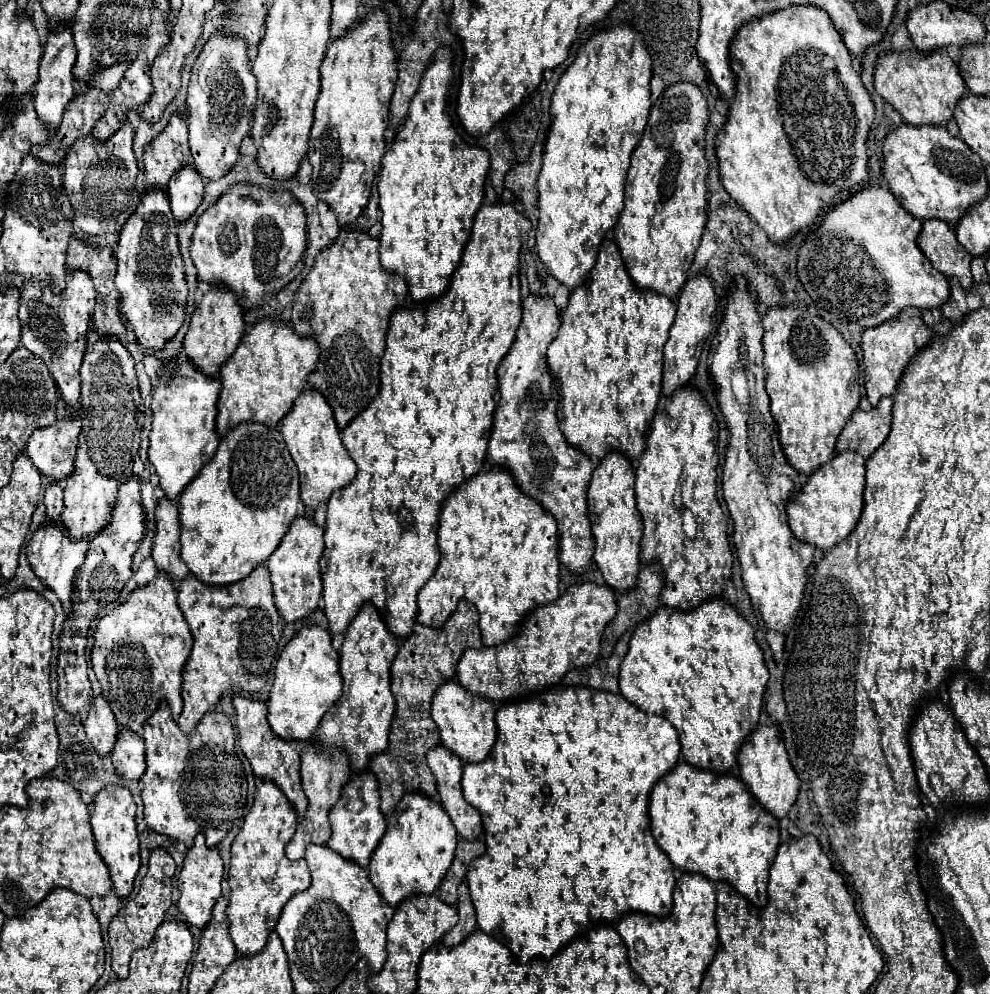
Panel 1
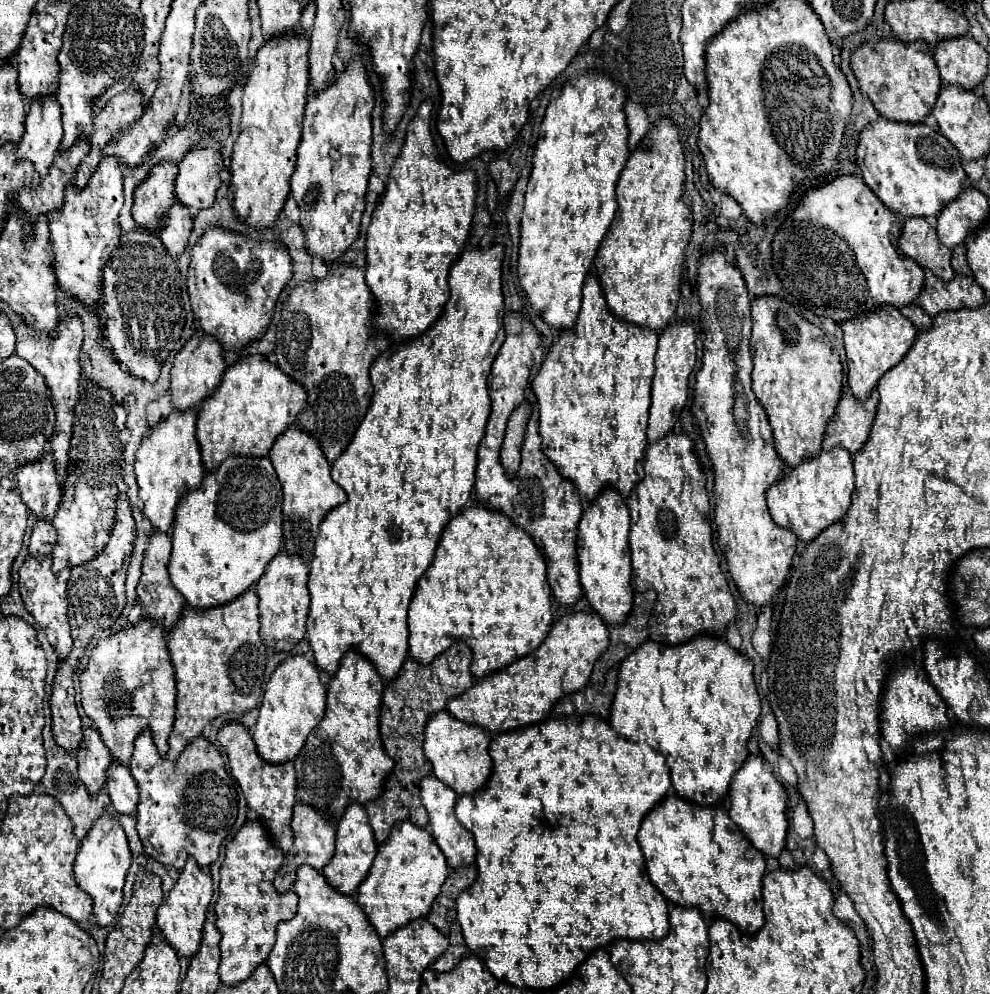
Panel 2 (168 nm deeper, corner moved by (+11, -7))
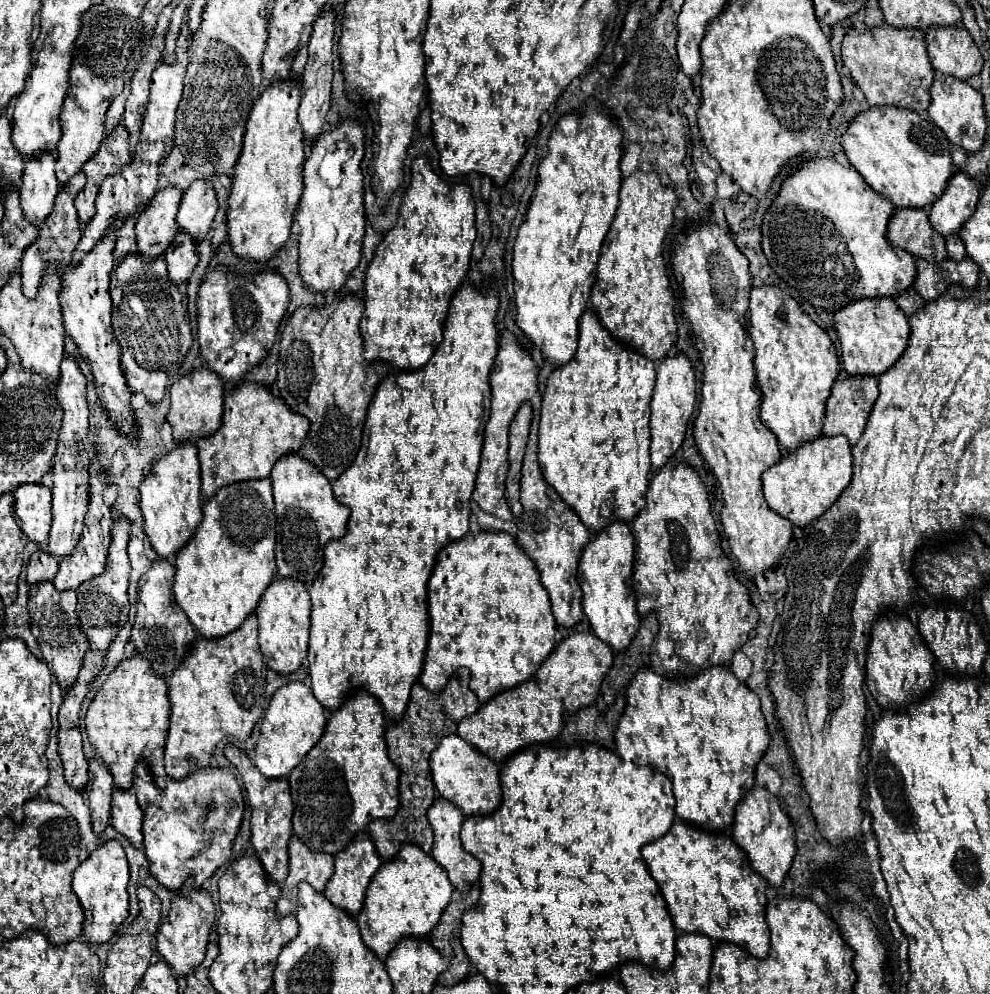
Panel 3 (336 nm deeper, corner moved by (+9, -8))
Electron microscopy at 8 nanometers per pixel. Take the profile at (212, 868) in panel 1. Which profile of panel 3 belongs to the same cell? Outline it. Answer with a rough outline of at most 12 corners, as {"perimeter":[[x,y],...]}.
{"perimeter":[[186,887],[156,935],[176,975],[204,961],[214,925],[210,893]]}

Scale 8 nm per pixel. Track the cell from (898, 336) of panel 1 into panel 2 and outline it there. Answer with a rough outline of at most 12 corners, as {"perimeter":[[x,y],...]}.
{"perimeter":[[894,306],[842,324],[848,384],[864,402],[918,336]]}

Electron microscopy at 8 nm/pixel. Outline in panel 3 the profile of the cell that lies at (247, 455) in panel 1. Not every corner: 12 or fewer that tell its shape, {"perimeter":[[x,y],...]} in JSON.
{"perimeter":[[270,479],[222,487],[176,555],[174,601],[206,639],[276,575]]}

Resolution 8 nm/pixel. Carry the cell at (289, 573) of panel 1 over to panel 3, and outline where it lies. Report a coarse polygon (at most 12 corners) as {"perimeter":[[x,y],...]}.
{"perimeter":[[278,579],[256,609],[268,669],[294,673],[308,653],[310,595]]}

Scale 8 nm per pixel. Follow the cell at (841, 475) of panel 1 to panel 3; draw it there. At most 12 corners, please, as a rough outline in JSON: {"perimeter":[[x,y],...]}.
{"perimeter":[[844,435],[798,445],[762,473],[768,505],[804,527],[852,479]]}

